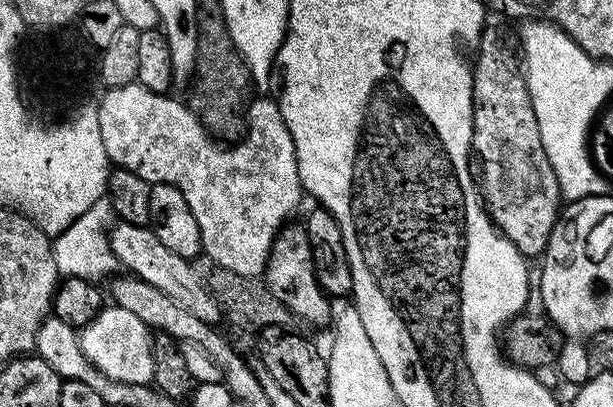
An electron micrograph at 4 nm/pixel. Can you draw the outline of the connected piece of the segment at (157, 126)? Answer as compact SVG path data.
M138 81L127 84L126 86L108 87L104 93L105 95L102 96L101 102L98 101L96 103L96 108L97 115L99 116L99 136L103 136L103 148L107 152L110 163L114 167L122 170L135 172L135 176L143 176L143 180L147 180L151 184L166 182L172 186L177 186L179 192L183 192L183 200L187 200L191 212L195 212L195 220L199 223L199 236L201 237L203 254L210 257L215 264L222 265L223 268L230 269L231 272L237 272L241 276L256 278L264 275L265 265L269 259L273 241L277 238L281 227L292 219L289 217L300 208L301 198L303 199L297 157L295 156L295 144L291 140L291 132L287 132L287 124L281 115L280 105L274 99L272 102L269 98L254 97L247 107L247 129L243 137L236 144L226 148L224 145L214 141L209 131L205 129L205 125L194 116L193 111L189 109L188 105L182 99L180 102L179 99L173 98L174 96L151 92L147 88L143 88Z

